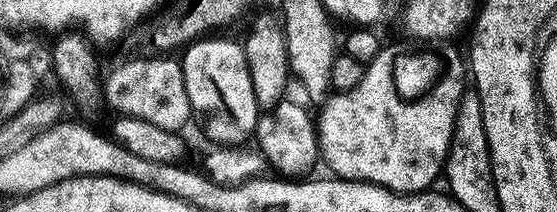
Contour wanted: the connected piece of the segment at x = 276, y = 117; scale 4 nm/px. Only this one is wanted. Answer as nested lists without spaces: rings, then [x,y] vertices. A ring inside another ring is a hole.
[[[383,47],[383,55],[374,52],[370,56],[368,65],[364,66],[359,83],[355,87],[338,92],[336,95],[330,96],[325,104],[320,106],[319,113],[321,118],[317,121],[317,137],[313,134],[313,121],[309,118],[310,113],[306,106],[296,105],[288,99],[282,99],[272,106],[271,111],[265,111],[260,114],[256,132],[261,133],[260,150],[263,152],[265,159],[273,166],[273,164],[281,169],[282,174],[297,175],[299,171],[305,171],[313,165],[313,152],[317,149],[317,141],[321,144],[321,153],[325,156],[325,161],[334,169],[338,178],[347,181],[366,181],[368,185],[381,185],[384,189],[389,189],[393,193],[402,195],[417,195],[420,189],[425,189],[433,180],[442,176],[445,168],[445,159],[449,155],[449,142],[453,139],[453,124],[456,123],[456,115],[458,106],[463,101],[463,86],[457,82],[457,79],[449,79],[449,83],[443,83],[441,87],[433,89],[433,97],[425,97],[419,99],[415,107],[405,107],[397,105],[397,101],[407,103],[407,99],[403,101],[403,95],[397,95],[397,85],[389,83],[389,59],[395,59],[395,52],[392,48]],[[385,121],[393,121],[395,127],[395,139],[393,145],[397,145],[399,149],[389,149],[389,153],[381,153],[381,149],[377,145],[373,145],[373,135],[377,135],[377,123]],[[425,161],[429,164],[429,170],[424,173],[421,168],[424,167]]]

